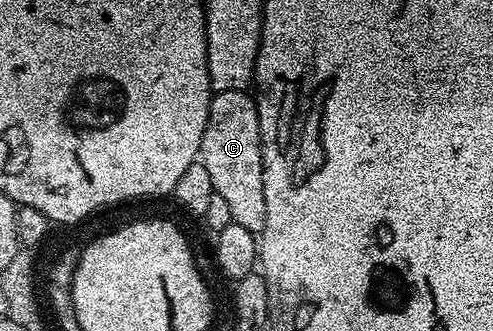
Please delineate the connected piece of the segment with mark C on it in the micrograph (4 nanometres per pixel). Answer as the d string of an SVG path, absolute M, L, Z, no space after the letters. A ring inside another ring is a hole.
M229 90L212 95L209 118L205 122L205 134L201 138L199 147L199 160L205 166L205 170L209 170L213 190L221 194L221 198L225 198L229 211L233 213L231 222L237 226L245 226L245 230L256 234L263 232L265 230L265 178L261 158L261 130L254 95L243 90Z

